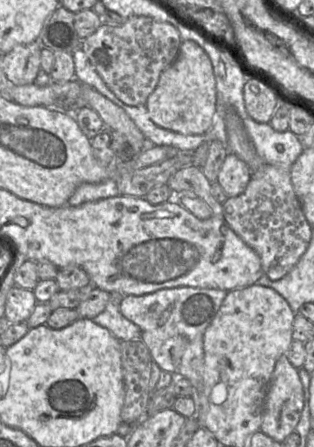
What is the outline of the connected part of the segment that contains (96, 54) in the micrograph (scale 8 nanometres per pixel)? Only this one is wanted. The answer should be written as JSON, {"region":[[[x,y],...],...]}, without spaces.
{"region":[[[133,16],[120,25],[102,24],[80,47],[110,90],[129,106],[145,105],[159,78],[177,58],[182,43],[176,27],[151,17]]]}

